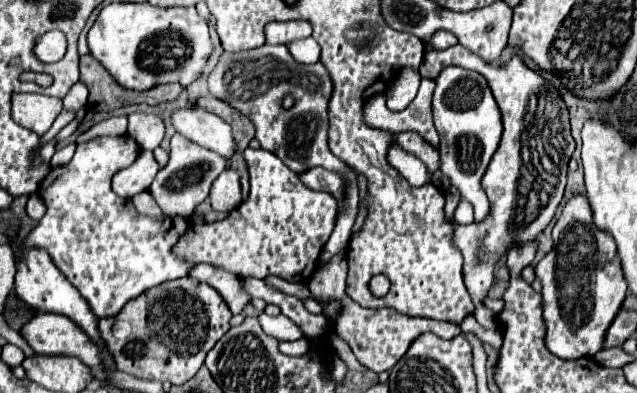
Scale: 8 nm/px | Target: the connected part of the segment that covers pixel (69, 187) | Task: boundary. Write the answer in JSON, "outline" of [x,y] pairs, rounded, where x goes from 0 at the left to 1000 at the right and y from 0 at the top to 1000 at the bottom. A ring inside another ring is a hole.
{"outline":[[[203,344],[149,349],[137,364],[121,369],[115,405],[105,420],[80,430],[80,440],[64,466],[61,496],[74,522],[74,542],[42,603],[46,623],[71,628],[71,639],[77,639],[89,684],[115,720],[115,730],[124,735],[124,746],[155,812],[184,802],[199,766],[218,756],[224,740],[237,730],[297,700],[297,690],[306,674],[272,644],[272,628],[297,583],[294,557],[265,547],[256,547],[256,557],[231,557],[228,547],[218,547],[212,537],[206,506],[187,506],[187,496],[177,491],[174,481],[177,440],[203,425],[215,405],[215,394],[218,369]]]}

